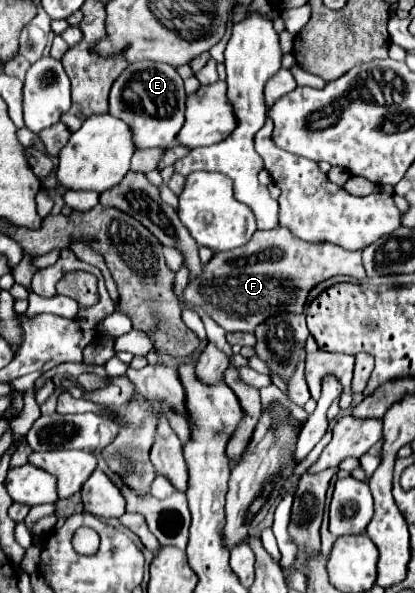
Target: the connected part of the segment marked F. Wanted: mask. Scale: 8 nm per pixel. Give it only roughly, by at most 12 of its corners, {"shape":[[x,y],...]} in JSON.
{"shape":[[285,227],[217,251],[183,289],[225,331],[301,313],[361,251]]}

